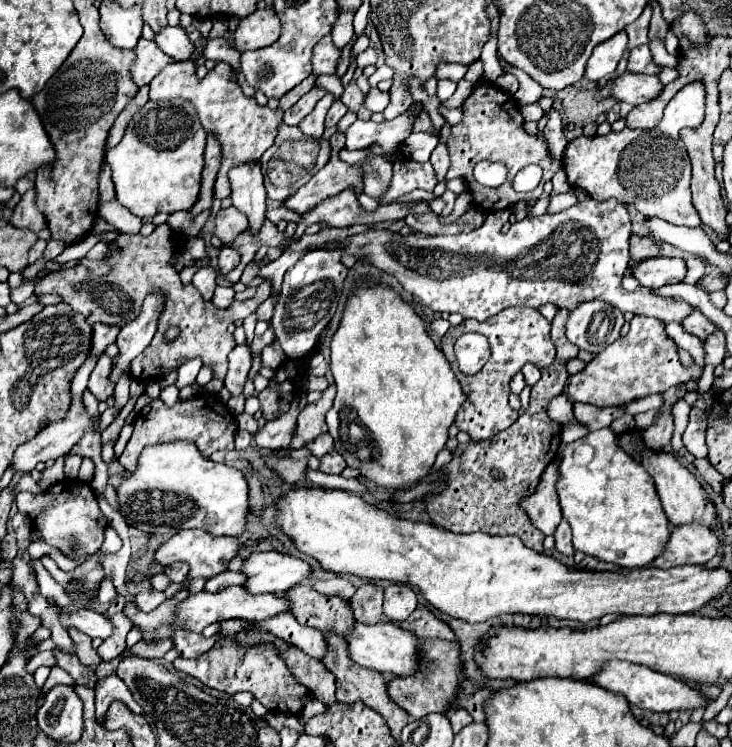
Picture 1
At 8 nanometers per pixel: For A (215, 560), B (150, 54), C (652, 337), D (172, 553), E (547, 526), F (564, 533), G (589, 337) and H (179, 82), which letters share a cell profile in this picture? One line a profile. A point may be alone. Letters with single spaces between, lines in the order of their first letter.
A D
B
C
E
F
G
H

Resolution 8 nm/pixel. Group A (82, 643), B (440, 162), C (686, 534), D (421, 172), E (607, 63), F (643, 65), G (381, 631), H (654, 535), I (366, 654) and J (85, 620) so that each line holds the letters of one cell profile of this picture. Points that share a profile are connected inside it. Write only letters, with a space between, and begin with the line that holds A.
A
B
C
D
E
F
G I
H
J

